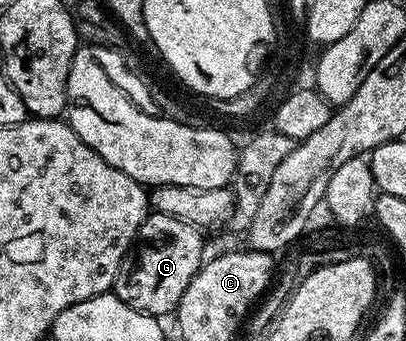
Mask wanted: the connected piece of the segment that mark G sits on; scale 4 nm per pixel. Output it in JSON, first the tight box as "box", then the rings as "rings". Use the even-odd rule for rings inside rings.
{"box":[112,212,204,319],"rings":[[[151,212],[138,232],[143,249],[139,251],[131,269],[130,266],[124,267],[118,272],[112,290],[114,296],[128,303],[128,307],[147,313],[149,317],[162,319],[165,313],[173,314],[184,291],[188,291],[188,285],[204,263],[202,233],[199,226],[184,219],[172,219],[172,215]]]}

